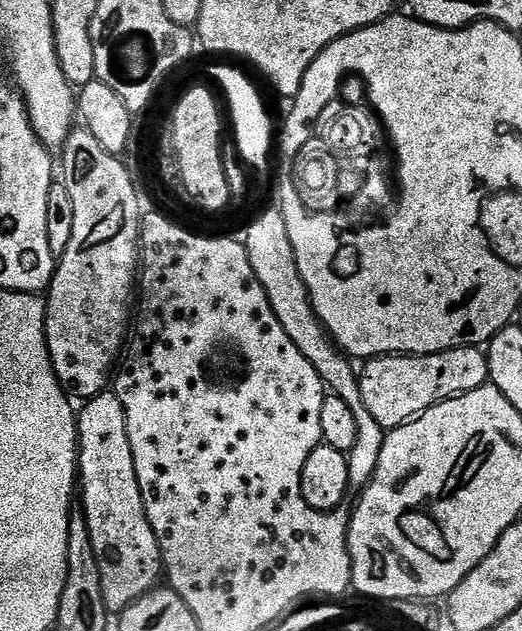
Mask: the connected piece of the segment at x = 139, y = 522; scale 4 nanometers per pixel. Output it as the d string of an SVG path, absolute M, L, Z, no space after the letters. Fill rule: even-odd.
M103 392L83 406L76 414L80 501L100 568L104 604L110 612L121 612L159 585L158 577L164 574L162 553L136 480L124 404L120 404L117 394Z

